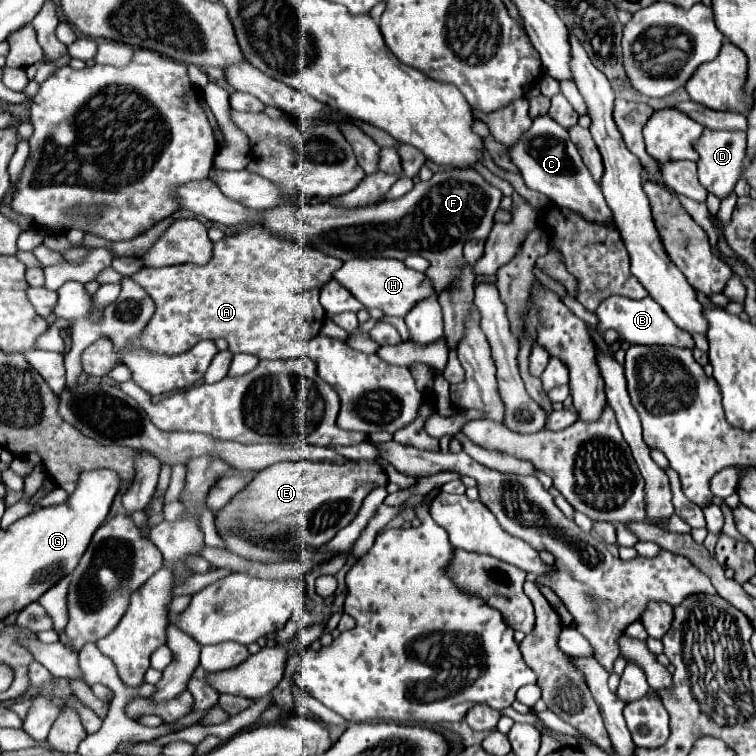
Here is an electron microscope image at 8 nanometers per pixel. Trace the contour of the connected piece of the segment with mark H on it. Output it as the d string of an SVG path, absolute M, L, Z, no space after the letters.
M348 260L340 270L334 272L334 278L344 284L344 288L348 288L366 308L380 308L386 316L404 318L420 300L426 300L428 296L438 298L438 292L432 288L432 280L428 280L428 276L422 272L406 268L400 260Z

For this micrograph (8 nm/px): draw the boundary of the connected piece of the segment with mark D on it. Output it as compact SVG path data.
M706 128L700 140L696 142L696 152L700 154L700 160L698 160L700 184L708 190L708 194L714 194L720 200L728 198L734 192L734 186L740 180L742 170L744 170L746 134L744 132L716 132L716 130Z

